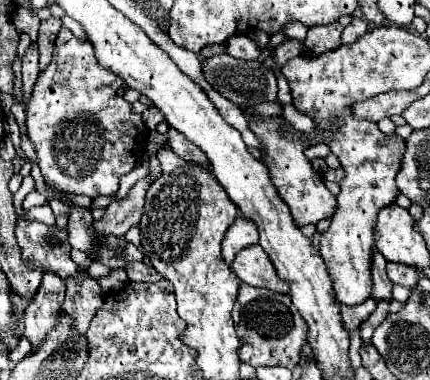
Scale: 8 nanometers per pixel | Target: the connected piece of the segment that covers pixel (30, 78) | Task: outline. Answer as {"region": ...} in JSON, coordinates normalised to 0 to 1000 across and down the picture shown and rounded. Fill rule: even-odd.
{"region":[[[70,116],[60,132],[60,147],[51,153],[51,232],[56,232],[56,263],[51,274],[60,279],[60,263],[70,263],[70,237],[79,232],[79,211],[88,205],[88,132],[84,116]]]}

